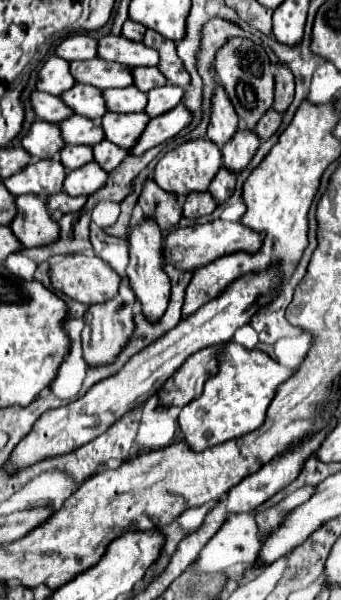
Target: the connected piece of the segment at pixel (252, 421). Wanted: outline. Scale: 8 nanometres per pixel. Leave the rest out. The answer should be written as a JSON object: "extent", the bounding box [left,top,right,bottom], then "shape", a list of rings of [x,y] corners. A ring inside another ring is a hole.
{"extent":[178,342,294,452],"shape":[[[226,342],[220,354],[218,374],[212,376],[204,384],[204,392],[196,400],[188,402],[180,412],[178,424],[182,430],[182,440],[194,452],[202,452],[210,446],[240,438],[242,434],[260,428],[266,420],[266,410],[276,396],[278,386],[294,372],[294,368],[278,364],[258,348],[248,350],[236,342]]]}

